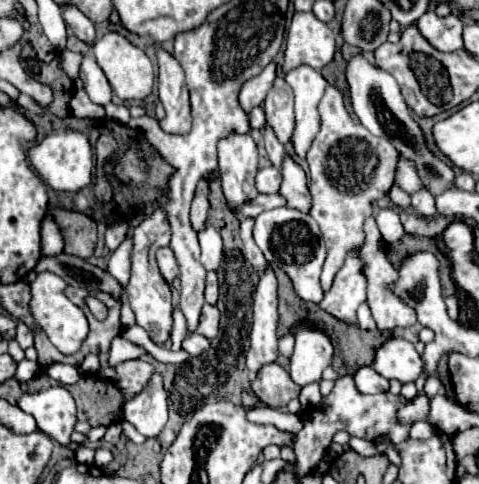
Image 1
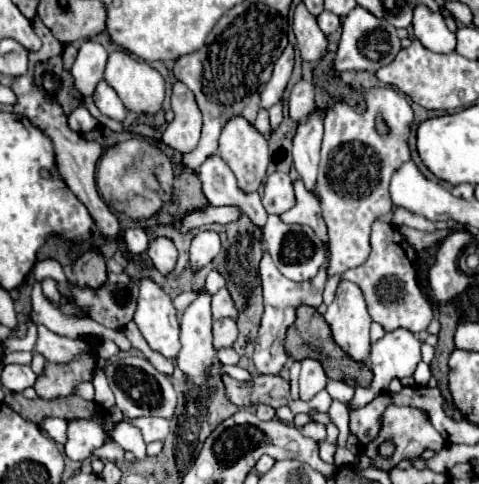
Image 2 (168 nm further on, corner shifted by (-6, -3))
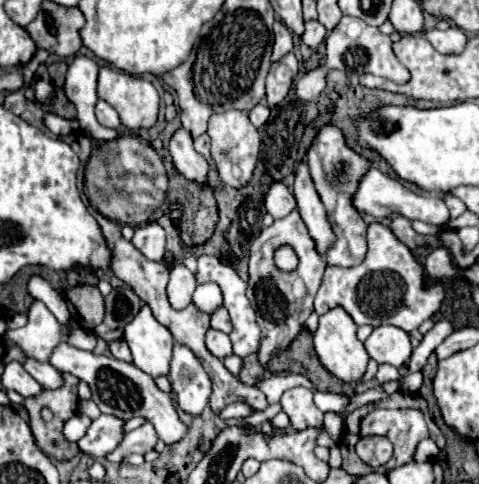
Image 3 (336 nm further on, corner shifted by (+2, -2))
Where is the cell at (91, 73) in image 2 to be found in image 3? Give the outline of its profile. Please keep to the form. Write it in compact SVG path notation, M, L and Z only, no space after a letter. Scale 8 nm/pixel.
M74 56L66 72L64 92L78 110L76 116L80 120L80 130L96 140L112 140L118 136L118 132L102 126L94 114L94 106L98 100L96 78L98 78L96 60L90 56Z

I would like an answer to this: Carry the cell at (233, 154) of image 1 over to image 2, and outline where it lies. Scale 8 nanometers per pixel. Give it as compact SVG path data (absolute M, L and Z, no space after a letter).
M232 117L222 133L220 133L220 147L218 155L226 161L226 165L232 169L232 173L238 179L238 187L246 193L252 193L260 187L260 183L266 177L266 167L270 163L270 153L268 153L268 141L266 137L244 117Z

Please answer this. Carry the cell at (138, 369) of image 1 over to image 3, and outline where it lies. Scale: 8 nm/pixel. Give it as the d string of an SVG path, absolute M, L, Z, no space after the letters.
M64 340L52 350L48 362L60 372L70 372L70 374L78 376L80 380L88 382L88 386L92 390L92 400L98 404L98 408L104 414L112 414L120 420L130 420L130 418L142 416L154 424L160 440L164 440L166 444L172 444L172 442L178 442L180 438L184 438L186 424L180 422L170 394L162 392L156 386L154 378L144 374L136 364L116 360L114 356L96 356L94 352L80 350Z

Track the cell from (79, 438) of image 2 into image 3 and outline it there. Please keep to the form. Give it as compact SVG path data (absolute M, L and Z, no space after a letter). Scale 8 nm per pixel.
M100 414L100 418L96 418L90 424L88 432L76 444L84 454L90 454L94 458L102 458L104 454L112 452L120 444L120 440L124 438L122 426L124 426L122 420L112 418L108 414Z

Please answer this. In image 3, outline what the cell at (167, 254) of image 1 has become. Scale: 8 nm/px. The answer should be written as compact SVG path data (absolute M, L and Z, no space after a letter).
M150 222L146 226L136 228L132 244L148 258L154 262L162 262L166 254L166 232L162 226L156 222Z

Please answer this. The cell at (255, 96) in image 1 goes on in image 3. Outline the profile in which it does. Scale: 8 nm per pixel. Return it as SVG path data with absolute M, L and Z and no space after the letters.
M276 20L274 36L276 36L276 42L274 42L274 52L272 52L272 62L278 62L282 56L286 56L292 50L292 34L280 20Z

